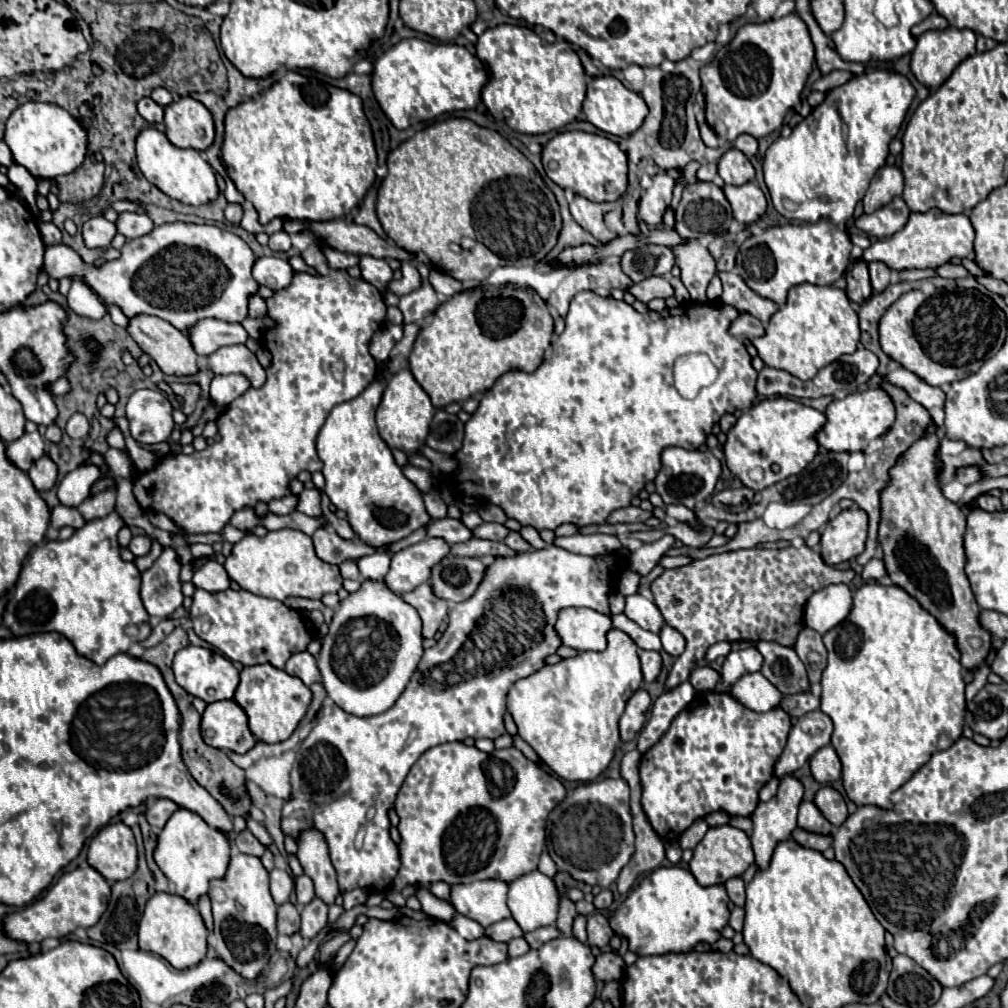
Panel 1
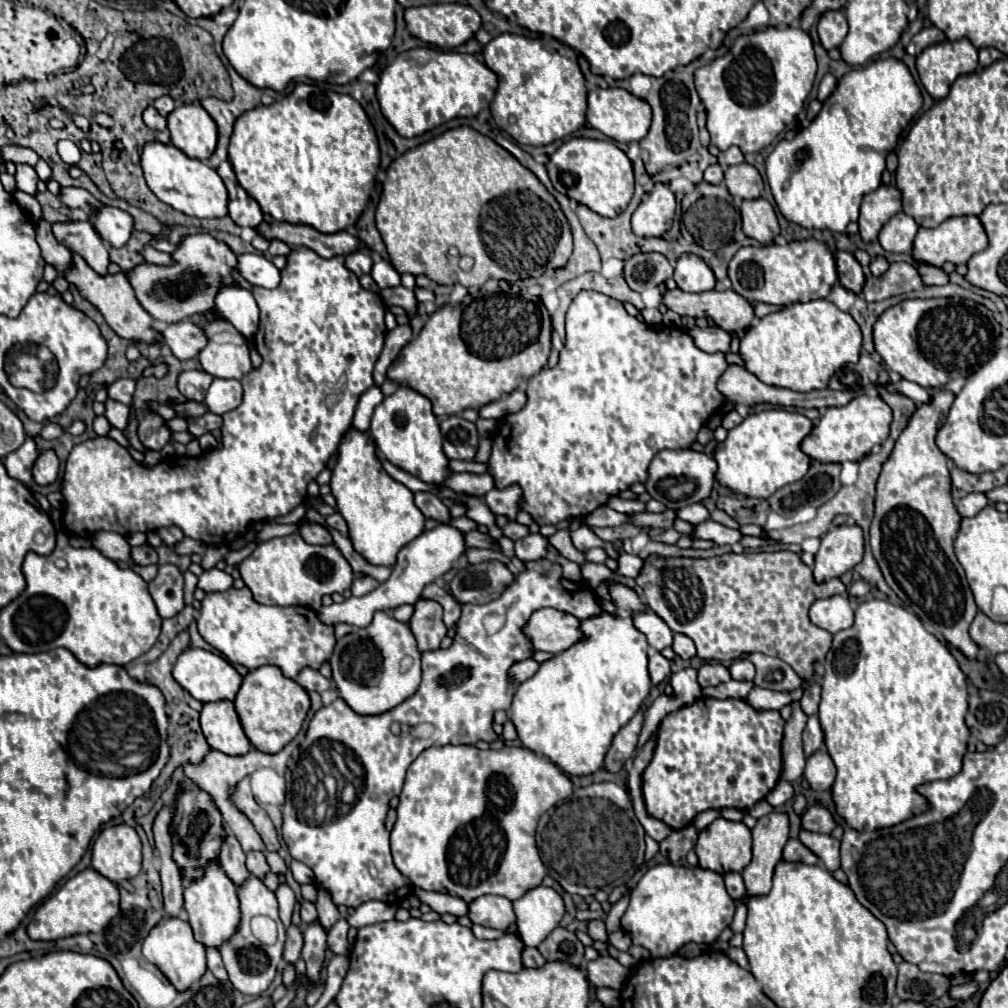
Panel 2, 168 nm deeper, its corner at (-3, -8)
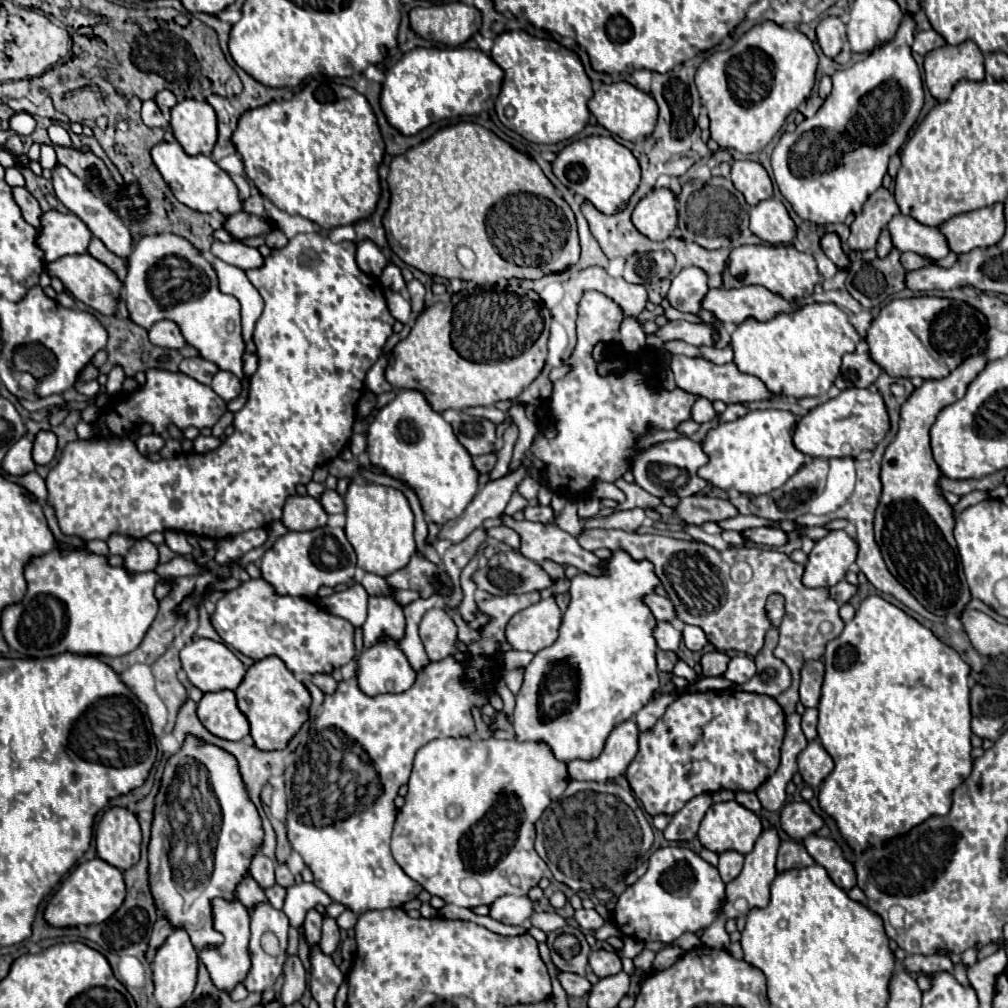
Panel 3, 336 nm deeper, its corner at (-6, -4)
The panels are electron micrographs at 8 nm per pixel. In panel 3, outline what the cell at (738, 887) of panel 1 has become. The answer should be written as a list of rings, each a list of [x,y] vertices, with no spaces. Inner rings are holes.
[[[725,851],[725,853],[721,853],[717,869],[719,869],[721,879],[725,883],[733,881],[741,873],[741,869],[743,869],[743,855],[737,853],[737,851]]]

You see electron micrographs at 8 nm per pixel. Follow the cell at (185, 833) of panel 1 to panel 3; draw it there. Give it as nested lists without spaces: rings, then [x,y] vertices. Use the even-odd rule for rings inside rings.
[[[221,897],[213,899],[213,927],[225,937],[225,941],[217,947],[205,947],[201,949],[199,957],[207,965],[209,975],[213,983],[223,989],[223,991],[233,991],[233,987],[245,979],[249,971],[249,953],[247,953],[247,943],[249,943],[249,911],[241,901],[225,901]]]

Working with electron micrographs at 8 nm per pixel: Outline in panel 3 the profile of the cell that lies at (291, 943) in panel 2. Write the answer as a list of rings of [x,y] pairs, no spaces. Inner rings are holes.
[[[287,955],[285,967],[283,967],[283,987],[281,987],[281,1001],[283,1005],[291,1005],[301,999],[303,991],[307,987],[305,981],[305,969],[297,955]]]

